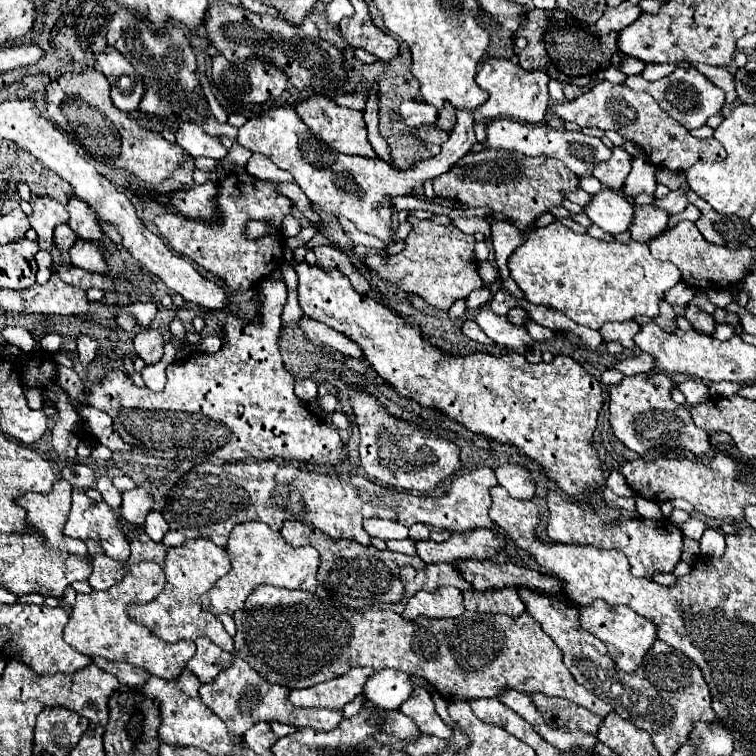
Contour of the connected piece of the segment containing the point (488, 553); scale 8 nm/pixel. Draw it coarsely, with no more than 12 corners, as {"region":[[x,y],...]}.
{"region":[[490,530],[416,540],[424,562],[498,558],[504,542]]}

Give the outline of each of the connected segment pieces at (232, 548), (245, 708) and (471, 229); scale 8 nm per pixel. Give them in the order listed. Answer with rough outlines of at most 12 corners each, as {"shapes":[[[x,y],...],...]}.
{"shapes":[[[268,524],[234,526],[232,568],[202,608],[244,608],[260,584],[318,592],[320,554],[294,548]],[[234,656],[202,702],[244,736],[256,722],[332,730],[342,710],[296,708]],[[482,216],[452,218],[452,224],[466,234],[490,238],[490,224]]]}

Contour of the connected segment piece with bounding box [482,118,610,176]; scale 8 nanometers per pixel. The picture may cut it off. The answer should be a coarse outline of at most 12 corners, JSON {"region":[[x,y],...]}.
{"region":[[488,124],[484,148],[550,156],[576,176],[592,176],[610,148],[582,132]]}

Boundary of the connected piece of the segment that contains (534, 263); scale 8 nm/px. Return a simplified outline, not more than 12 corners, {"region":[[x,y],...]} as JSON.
{"region":[[560,222],[508,268],[528,302],[600,330],[658,316],[682,278],[644,242]]}

